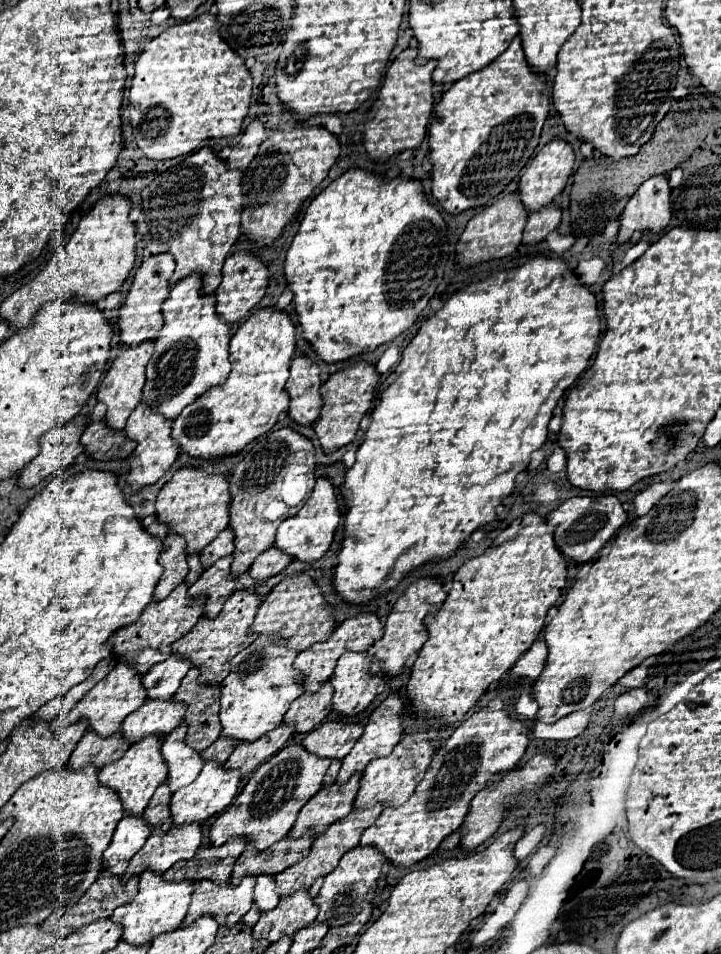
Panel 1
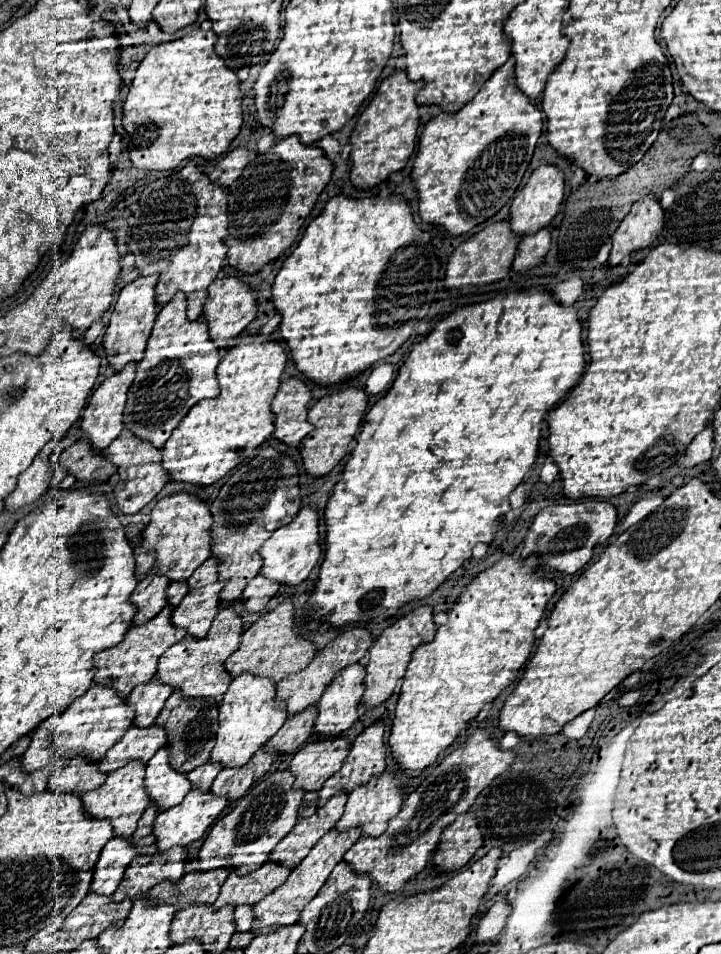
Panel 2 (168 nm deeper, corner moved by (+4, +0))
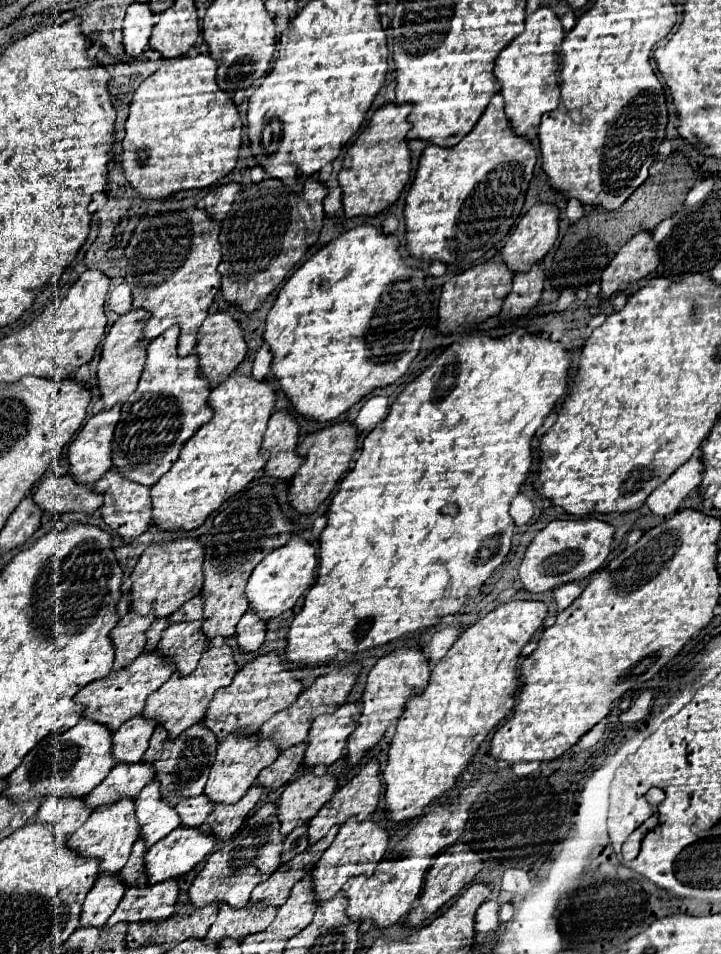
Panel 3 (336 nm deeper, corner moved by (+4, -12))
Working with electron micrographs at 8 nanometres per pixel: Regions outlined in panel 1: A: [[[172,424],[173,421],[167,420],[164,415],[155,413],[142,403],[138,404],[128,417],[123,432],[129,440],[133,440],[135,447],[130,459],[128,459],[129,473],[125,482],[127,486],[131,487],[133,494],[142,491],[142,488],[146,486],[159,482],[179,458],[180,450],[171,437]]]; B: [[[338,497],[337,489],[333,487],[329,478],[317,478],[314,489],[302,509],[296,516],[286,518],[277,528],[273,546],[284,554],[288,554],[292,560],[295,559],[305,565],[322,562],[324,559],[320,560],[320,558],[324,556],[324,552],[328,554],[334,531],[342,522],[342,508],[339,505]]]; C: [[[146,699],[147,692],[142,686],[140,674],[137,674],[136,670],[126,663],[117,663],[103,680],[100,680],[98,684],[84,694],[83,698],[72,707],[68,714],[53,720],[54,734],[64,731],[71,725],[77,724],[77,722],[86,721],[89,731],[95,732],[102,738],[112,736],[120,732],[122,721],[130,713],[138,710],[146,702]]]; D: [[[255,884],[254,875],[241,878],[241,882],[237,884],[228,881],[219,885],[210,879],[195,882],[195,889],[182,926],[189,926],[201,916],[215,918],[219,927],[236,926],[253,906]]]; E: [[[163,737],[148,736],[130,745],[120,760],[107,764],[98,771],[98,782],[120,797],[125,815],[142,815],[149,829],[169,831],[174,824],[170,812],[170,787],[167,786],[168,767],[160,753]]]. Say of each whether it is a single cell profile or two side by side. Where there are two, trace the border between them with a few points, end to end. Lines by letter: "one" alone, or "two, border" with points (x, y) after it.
A: one
B: one
C: one
D: one
E: two, border (164, 780), (153, 792), (141, 814)

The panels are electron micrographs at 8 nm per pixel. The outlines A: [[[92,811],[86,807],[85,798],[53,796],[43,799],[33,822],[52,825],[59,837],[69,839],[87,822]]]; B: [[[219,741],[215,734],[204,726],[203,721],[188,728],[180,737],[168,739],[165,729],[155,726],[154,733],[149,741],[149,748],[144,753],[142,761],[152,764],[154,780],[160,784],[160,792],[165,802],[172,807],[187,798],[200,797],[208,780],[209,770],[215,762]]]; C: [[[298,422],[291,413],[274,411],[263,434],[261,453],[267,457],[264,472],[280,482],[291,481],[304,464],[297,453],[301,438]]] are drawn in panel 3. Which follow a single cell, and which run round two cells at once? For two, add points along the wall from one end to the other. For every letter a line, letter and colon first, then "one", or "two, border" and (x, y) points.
A: one
B: one
C: one

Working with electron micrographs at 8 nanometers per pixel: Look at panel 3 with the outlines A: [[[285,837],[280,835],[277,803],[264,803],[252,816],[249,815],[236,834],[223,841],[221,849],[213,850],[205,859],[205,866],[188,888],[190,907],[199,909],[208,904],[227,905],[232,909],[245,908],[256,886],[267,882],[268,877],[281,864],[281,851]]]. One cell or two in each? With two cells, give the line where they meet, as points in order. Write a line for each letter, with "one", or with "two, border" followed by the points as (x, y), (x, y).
A: one

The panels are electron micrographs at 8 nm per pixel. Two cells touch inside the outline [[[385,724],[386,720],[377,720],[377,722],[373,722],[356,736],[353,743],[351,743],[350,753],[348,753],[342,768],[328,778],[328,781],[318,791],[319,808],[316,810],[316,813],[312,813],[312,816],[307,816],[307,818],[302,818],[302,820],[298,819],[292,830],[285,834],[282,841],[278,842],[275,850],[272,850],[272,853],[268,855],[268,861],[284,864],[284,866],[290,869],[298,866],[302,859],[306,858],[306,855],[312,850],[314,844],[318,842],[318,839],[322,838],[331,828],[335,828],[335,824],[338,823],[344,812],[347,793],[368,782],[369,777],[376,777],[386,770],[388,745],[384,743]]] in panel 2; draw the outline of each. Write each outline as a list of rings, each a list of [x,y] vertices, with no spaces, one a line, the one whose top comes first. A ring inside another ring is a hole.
[[[377,720],[356,736],[342,768],[318,791],[319,807],[340,790],[350,793],[368,782],[369,777],[376,777],[386,770],[388,745],[384,743],[385,724],[386,720]]]
[[[340,792],[332,795],[330,799],[319,807],[316,813],[307,818],[298,819],[292,830],[285,834],[278,842],[275,850],[268,855],[268,861],[284,864],[287,868],[294,869],[309,854],[318,839],[322,838],[328,830],[335,828],[345,809],[347,793]]]

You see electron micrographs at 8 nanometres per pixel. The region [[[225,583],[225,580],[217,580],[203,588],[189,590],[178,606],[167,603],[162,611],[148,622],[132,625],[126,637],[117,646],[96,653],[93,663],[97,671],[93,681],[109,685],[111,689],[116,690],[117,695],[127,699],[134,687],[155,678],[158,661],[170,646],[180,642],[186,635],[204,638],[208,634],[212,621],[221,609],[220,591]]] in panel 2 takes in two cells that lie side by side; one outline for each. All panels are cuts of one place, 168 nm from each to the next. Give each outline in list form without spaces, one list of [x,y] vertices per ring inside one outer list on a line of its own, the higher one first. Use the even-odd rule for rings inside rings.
[[[217,580],[203,588],[189,590],[172,611],[171,622],[174,626],[184,628],[187,635],[204,638],[221,609],[220,591],[225,583],[225,580]]]
[[[167,603],[162,611],[155,614],[154,618],[149,619],[148,622],[132,625],[126,637],[117,646],[96,653],[93,663],[97,671],[93,681],[109,685],[111,689],[116,690],[117,695],[127,699],[134,687],[155,678],[160,657],[170,646],[180,642],[187,635],[184,628],[177,628],[171,622],[172,611],[174,606]]]

